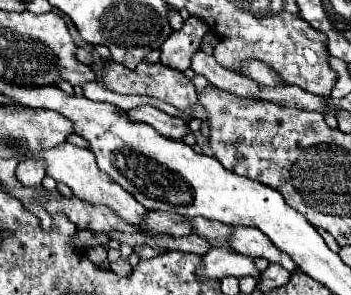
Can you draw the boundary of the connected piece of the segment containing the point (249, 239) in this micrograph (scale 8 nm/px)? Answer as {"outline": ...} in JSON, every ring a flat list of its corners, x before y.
{"outline":[[234,229,234,235,230,239,230,247,246,257,264,257,270,263,278,263,290,273,296,269,290,255,282,253,278,247,272,245,272,241,258,229]]}

